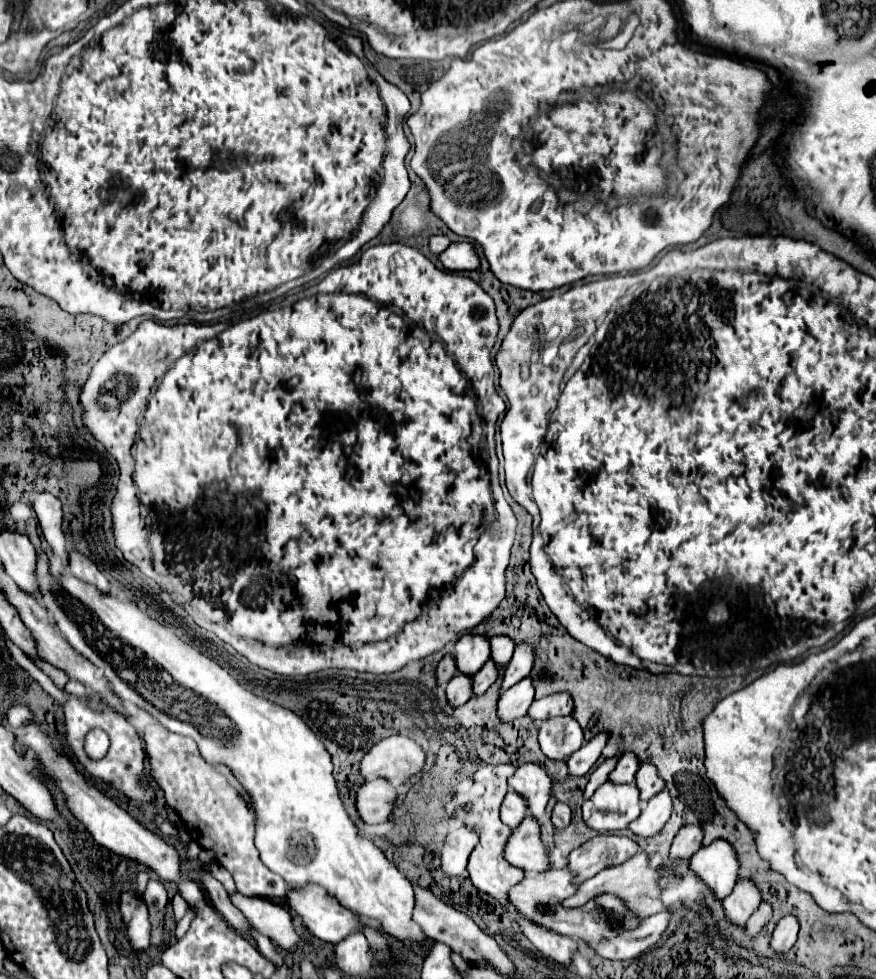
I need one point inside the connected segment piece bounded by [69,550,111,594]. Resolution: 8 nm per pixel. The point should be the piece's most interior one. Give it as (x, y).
(79, 565)

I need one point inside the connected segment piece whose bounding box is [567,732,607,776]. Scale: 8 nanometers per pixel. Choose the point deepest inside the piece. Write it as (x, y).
(580, 763)

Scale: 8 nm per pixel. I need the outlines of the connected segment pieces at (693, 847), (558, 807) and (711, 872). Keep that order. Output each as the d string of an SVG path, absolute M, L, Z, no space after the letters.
M683 826L671 844L669 858L671 860L689 860L699 848L703 840L703 830L699 826Z
M557 802L557 804L553 806L551 822L553 822L555 828L565 828L565 826L569 826L569 822L571 822L571 808L569 808L567 804L563 804L563 802Z
M715 840L689 860L689 868L709 886L709 890L713 890L717 900L723 900L737 882L739 860L727 840Z

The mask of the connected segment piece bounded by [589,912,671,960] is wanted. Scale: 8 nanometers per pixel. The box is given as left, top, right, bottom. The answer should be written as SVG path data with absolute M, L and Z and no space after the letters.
M669 912L653 914L651 918L645 918L639 924L639 928L623 930L619 932L619 936L613 936L603 944L589 944L589 948L593 948L599 956L609 960L633 960L657 944L669 920L671 920Z

